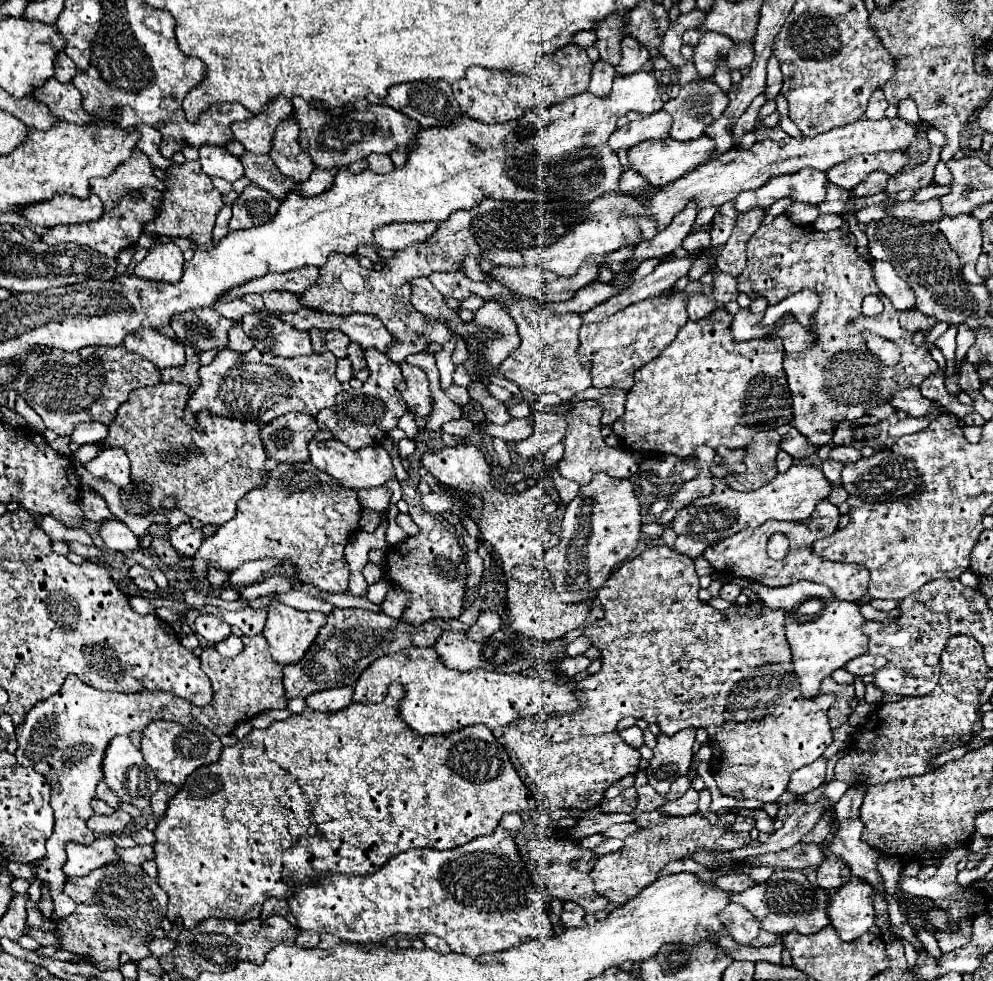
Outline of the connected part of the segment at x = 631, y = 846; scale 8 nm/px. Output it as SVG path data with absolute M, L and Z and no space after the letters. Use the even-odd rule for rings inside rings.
M660 811L642 813L636 819L636 824L641 830L626 837L624 847L620 851L600 857L594 869L590 871L596 893L600 893L602 897L606 897L608 901L616 905L624 905L628 899L636 897L636 893L640 893L644 887L654 883L658 879L658 871L668 861L686 859L698 847L708 847L716 851L732 851L749 844L751 842L749 832L730 831L732 823L734 823L734 815L720 815L718 825L710 825L710 821L704 815L668 817Z

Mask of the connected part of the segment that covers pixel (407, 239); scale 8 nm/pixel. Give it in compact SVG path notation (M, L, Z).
M390 223L376 229L374 241L380 245L380 249L404 251L416 241L426 241L436 227L436 223Z

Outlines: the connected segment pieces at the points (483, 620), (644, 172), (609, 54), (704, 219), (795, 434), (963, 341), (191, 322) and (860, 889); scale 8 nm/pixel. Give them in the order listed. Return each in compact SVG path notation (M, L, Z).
M482 611L478 621L468 629L468 637L484 639L494 635L502 627L502 617L496 611Z
M706 135L698 139L690 139L690 141L676 141L672 137L666 137L660 141L644 141L640 145L634 145L632 149L628 149L628 161L630 161L630 167L642 177L646 177L650 185L664 187L680 179L688 171L692 171L696 165L702 165L710 157L712 149L714 149L714 141Z
M624 13L624 17L606 17L606 21L600 21L600 25L594 29L596 47L602 59L610 65L618 65L622 59L620 43L624 39L624 33L620 33L620 29L624 29L624 21L628 21L628 13Z
M710 207L706 209L702 209L700 213L698 213L698 217L696 217L696 223L694 223L694 227L692 227L692 231L698 231L702 225L706 225L706 223L710 223L712 221L712 217L716 215L717 208Z
M790 429L782 439L780 439L780 449L788 451L794 459L804 459L810 457L816 449L812 449L812 445L804 439L804 435L796 429Z
M960 325L958 327L958 349L956 349L956 363L960 365L960 361L964 359L966 351L970 349L970 345L974 343L974 333L966 327L966 325Z
M196 309L172 317L172 329L180 341L190 341L194 349L208 351L214 347L228 347L228 329L234 321L222 317L214 309Z
M850 877L848 885L830 897L828 917L842 941L854 941L874 925L872 897L872 885L858 877Z

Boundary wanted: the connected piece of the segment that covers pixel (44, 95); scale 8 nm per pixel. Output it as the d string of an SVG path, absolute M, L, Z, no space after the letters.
M52 77L40 89L34 91L34 97L40 103L44 103L56 117L68 123L76 123L76 125L94 123L94 117L84 111L82 95L72 83L60 83Z

